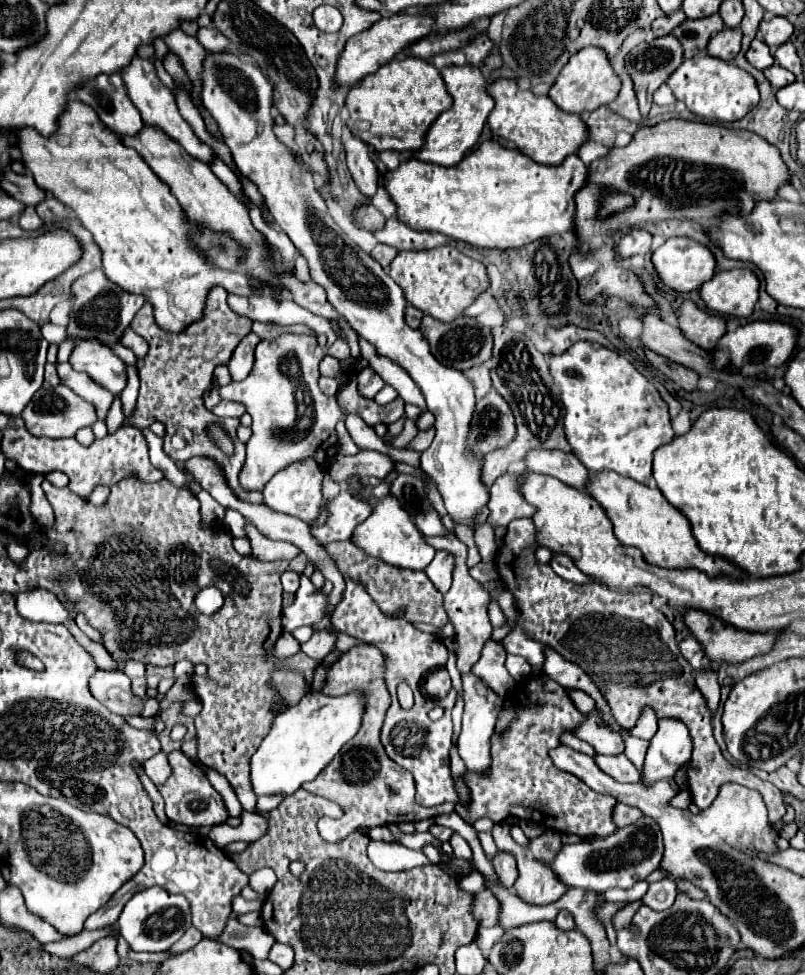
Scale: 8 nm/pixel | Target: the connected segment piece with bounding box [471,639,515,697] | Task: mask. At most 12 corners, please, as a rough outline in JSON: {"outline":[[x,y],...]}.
{"outline":[[489,639],[471,673],[499,697],[515,689],[503,645]]}

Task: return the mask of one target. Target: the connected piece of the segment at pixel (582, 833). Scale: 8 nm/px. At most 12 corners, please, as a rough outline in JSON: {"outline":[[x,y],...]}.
{"outline":[[547,675],[517,687],[517,719],[467,779],[473,823],[531,819],[581,839],[615,831],[617,799],[547,755],[583,721]]}

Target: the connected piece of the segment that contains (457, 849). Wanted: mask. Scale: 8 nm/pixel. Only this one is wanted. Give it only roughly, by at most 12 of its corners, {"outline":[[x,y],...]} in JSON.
{"outline":[[454,833],[449,840],[453,855],[478,871],[467,842]]}

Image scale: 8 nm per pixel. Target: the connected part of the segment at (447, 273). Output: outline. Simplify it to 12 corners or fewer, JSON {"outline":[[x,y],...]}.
{"outline":[[455,247],[401,251],[389,265],[407,303],[451,321],[489,277]]}

